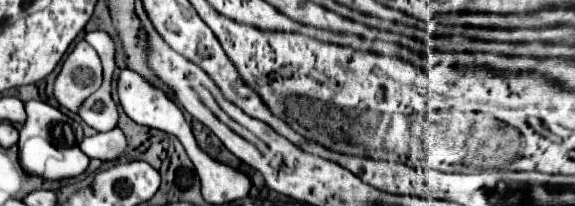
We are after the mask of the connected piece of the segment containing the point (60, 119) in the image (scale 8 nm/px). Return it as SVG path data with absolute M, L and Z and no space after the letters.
M29 100L25 104L27 122L19 132L19 162L27 174L39 176L43 180L65 180L83 174L89 166L89 156L81 152L79 142L83 140L83 128L61 110L39 102Z

